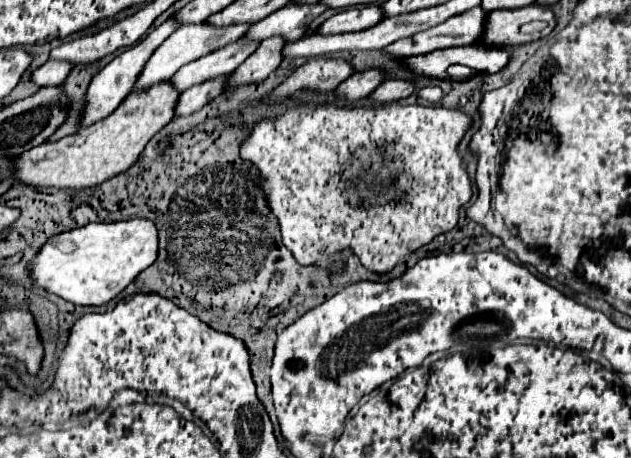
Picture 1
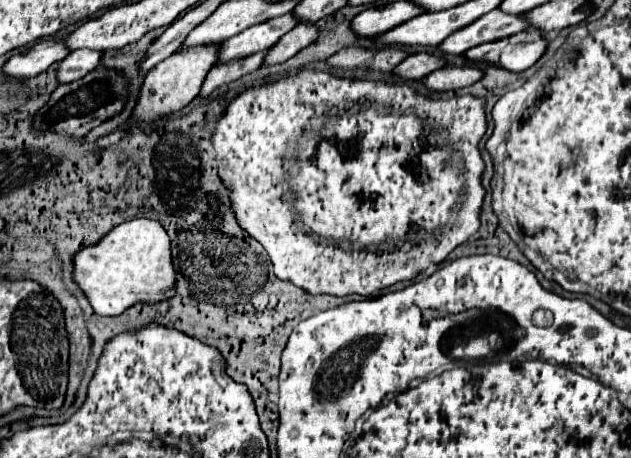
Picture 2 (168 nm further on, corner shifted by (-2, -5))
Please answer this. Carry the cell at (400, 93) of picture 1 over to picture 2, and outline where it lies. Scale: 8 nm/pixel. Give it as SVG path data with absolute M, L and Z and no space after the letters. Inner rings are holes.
M449 66L435 70L431 76L423 78L427 88L431 90L451 90L451 88L463 88L471 86L473 82L483 78L483 70L477 66Z

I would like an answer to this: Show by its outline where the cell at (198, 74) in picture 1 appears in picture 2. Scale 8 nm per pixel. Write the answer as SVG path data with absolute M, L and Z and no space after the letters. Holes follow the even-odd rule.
M293 12L273 18L273 20L265 20L261 24L255 24L237 36L231 36L231 40L223 42L219 62L223 64L223 62L235 60L235 58L245 58L259 50L267 50L267 48L275 46L279 42L279 38L283 34L287 34L289 30L293 30L297 24L299 24L299 20L293 16Z

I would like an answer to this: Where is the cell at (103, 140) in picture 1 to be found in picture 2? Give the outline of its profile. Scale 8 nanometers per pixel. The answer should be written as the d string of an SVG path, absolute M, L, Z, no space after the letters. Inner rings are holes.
M219 44L185 48L181 52L171 54L169 58L159 62L155 68L151 68L145 76L133 118L143 120L143 122L153 122L169 112L177 112L183 106L187 106L199 94L207 72L219 62L219 48L221 48Z

